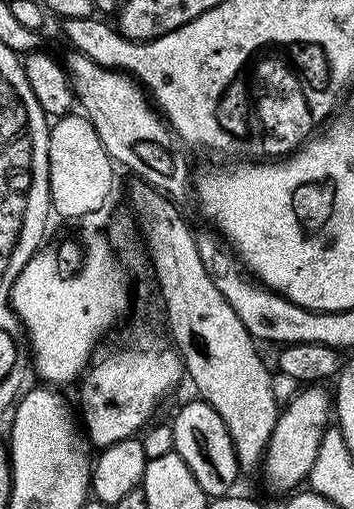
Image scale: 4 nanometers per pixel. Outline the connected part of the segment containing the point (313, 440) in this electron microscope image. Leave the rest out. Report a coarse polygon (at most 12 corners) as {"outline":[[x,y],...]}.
{"outline":[[309,384],[277,415],[265,482],[308,479],[331,422],[331,394]]}

